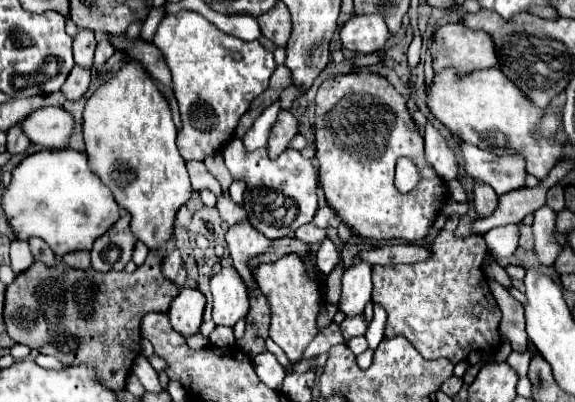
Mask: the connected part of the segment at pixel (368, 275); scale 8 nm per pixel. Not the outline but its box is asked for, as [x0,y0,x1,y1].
[340,261,372,315]

